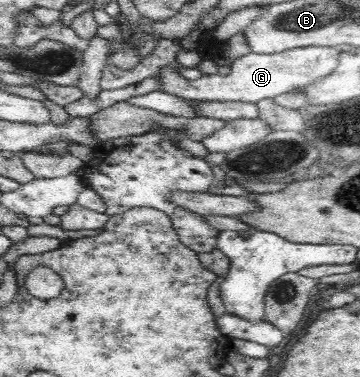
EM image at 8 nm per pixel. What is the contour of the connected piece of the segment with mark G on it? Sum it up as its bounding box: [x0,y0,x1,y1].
[159,46,341,102]

